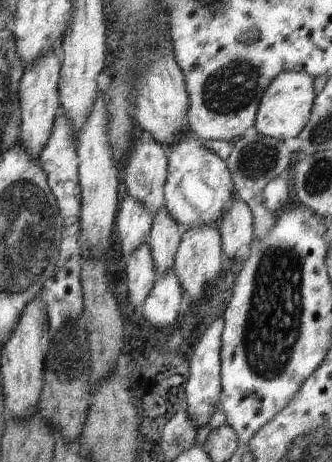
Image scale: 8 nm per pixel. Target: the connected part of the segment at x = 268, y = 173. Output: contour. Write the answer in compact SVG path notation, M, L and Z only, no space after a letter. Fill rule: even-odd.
M251 132L233 145L232 153L225 161L232 176L235 195L251 209L254 214L254 238L265 238L274 228L276 218L263 204L263 191L265 185L279 177L281 172L292 166L295 155L291 154L283 141L262 135L260 132Z

